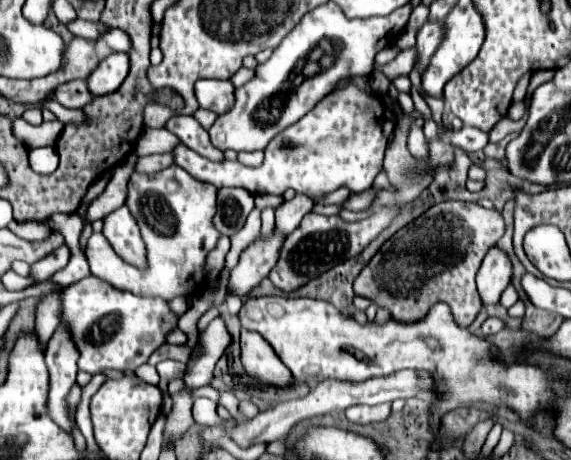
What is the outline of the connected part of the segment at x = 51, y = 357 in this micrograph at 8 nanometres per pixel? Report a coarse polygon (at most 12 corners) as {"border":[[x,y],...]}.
{"border":[[66,327],[46,347],[48,413],[68,433],[66,397],[76,383],[80,353]]}

